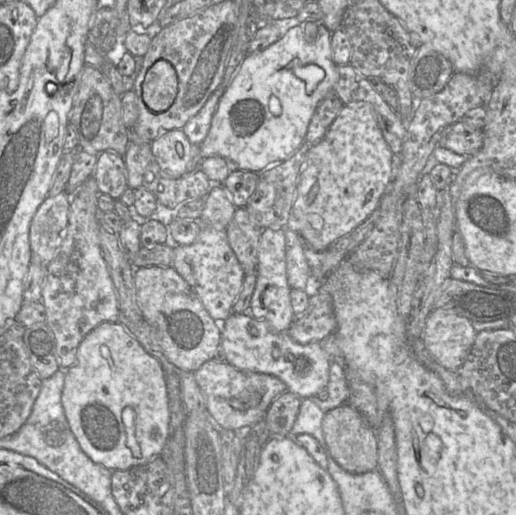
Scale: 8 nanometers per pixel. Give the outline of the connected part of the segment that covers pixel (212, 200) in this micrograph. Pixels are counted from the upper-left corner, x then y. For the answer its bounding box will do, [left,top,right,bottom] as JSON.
[199,184,236,229]

